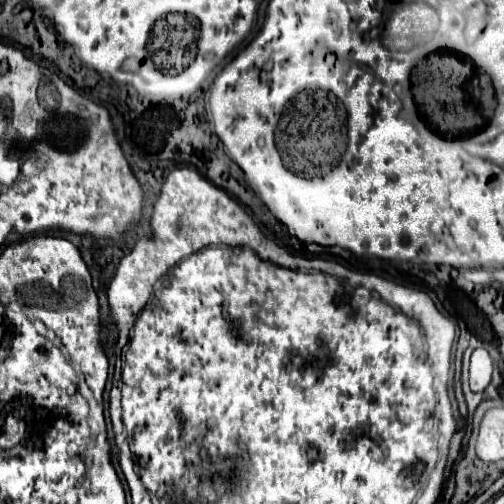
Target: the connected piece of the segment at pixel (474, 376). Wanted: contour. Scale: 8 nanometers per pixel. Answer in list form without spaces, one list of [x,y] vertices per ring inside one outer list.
[[[475,349],[471,355],[471,365],[469,365],[471,391],[485,391],[485,387],[491,381],[491,373],[493,373],[491,355],[485,349]]]

